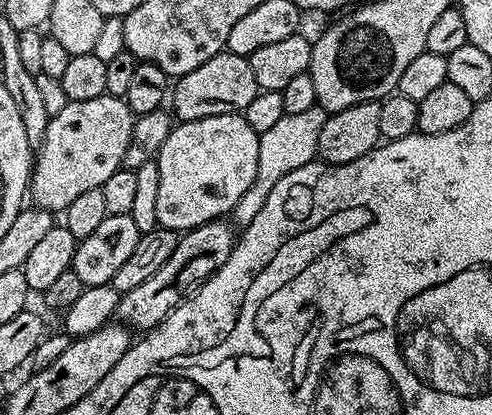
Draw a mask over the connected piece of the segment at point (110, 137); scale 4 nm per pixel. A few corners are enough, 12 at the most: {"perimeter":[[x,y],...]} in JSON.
{"perimeter":[[124,98],[68,101],[50,117],[28,188],[64,212],[122,169]]}

